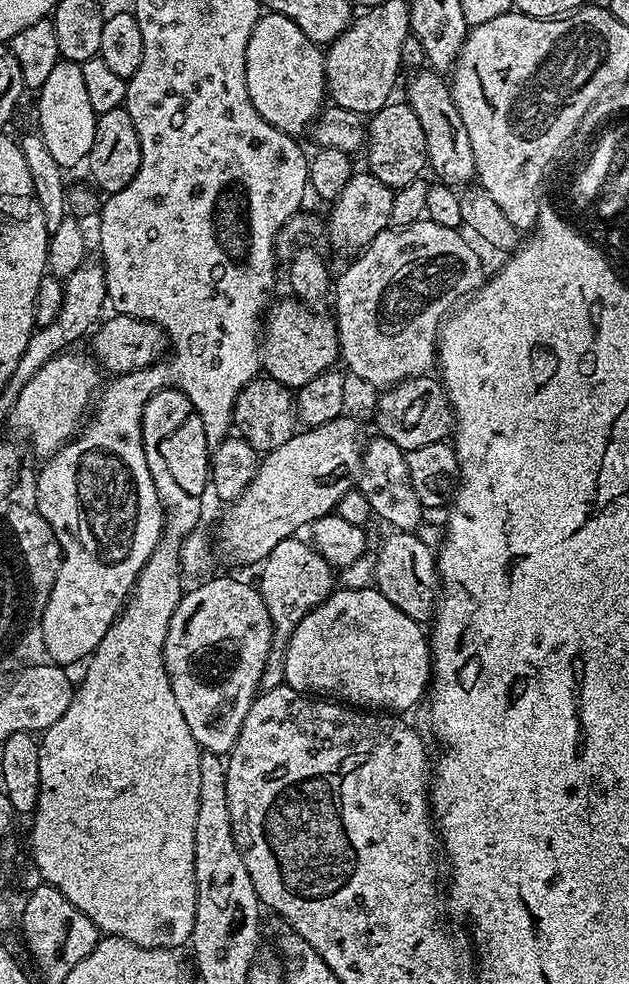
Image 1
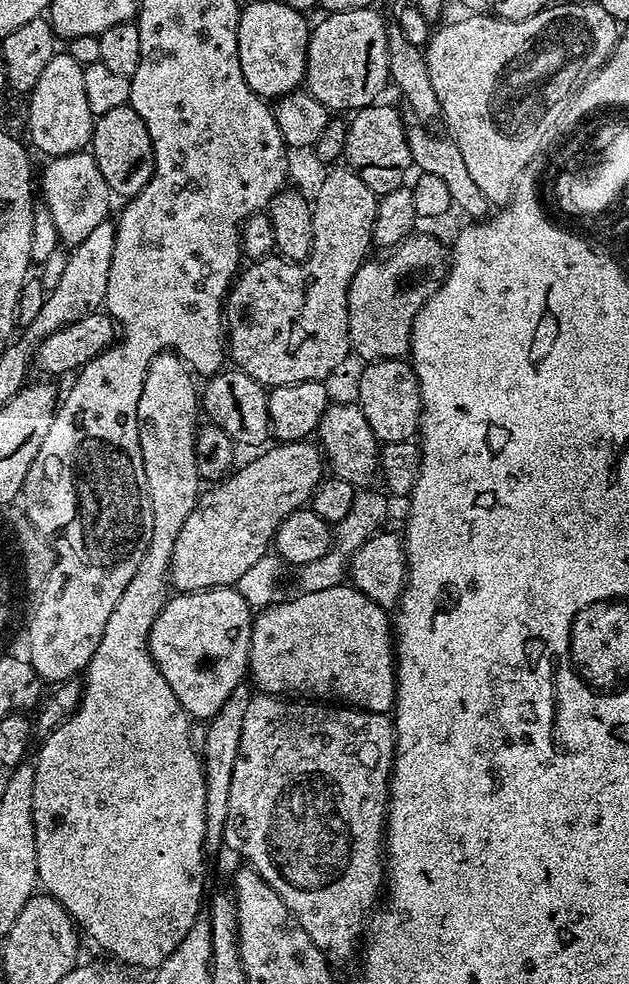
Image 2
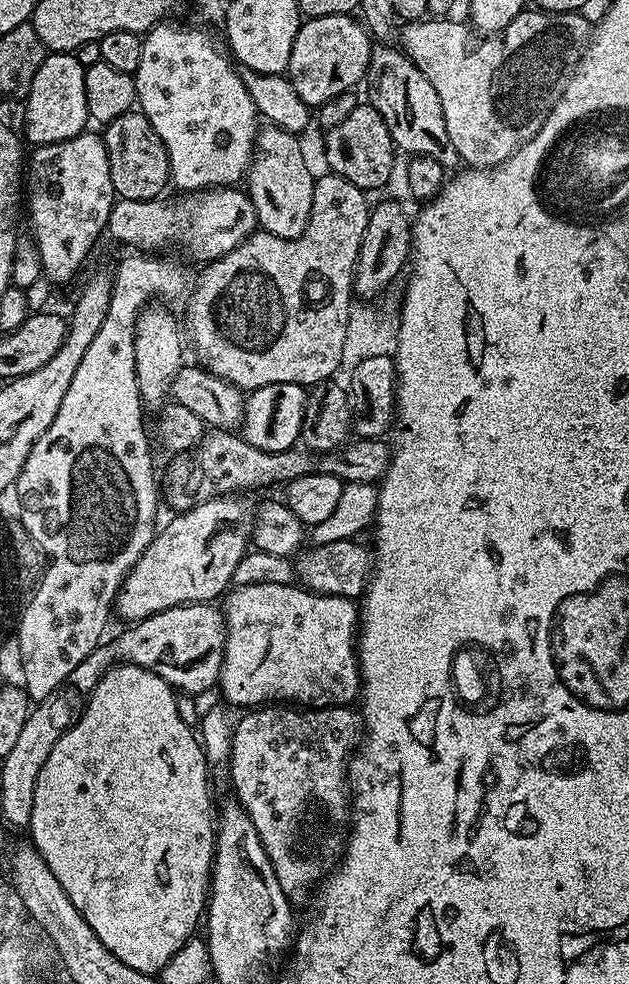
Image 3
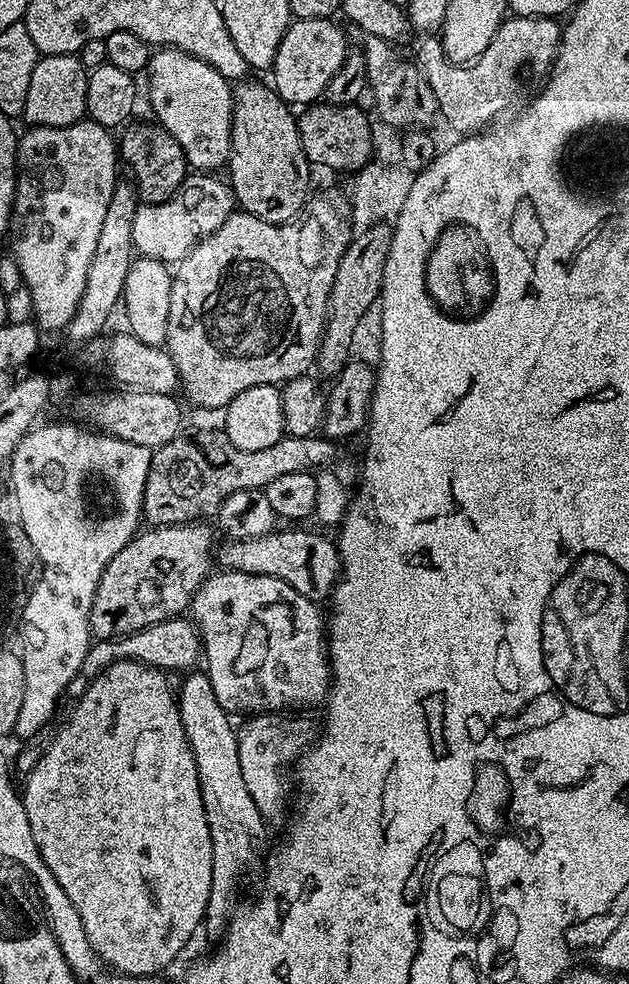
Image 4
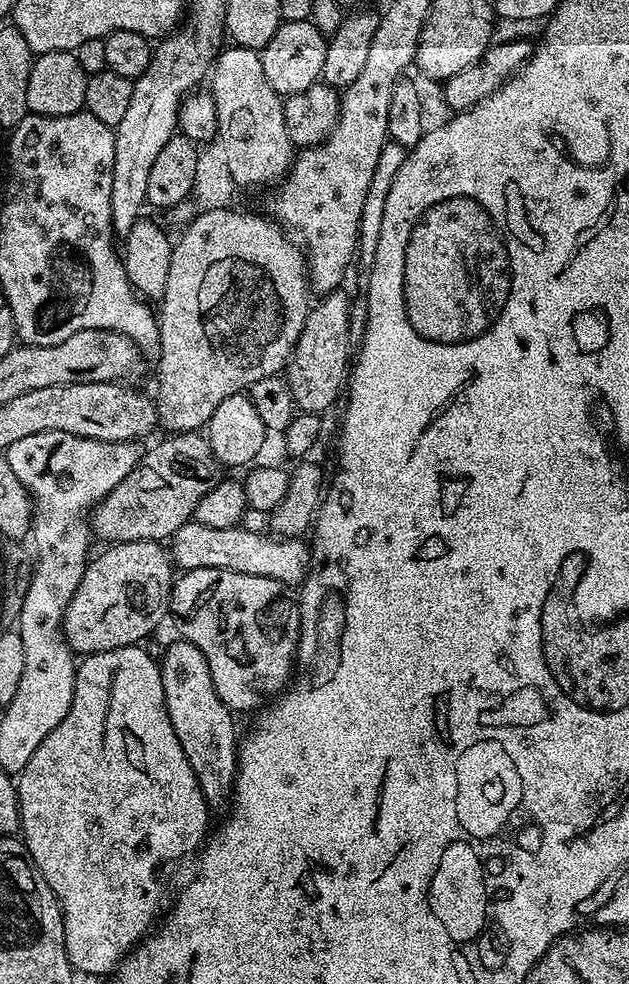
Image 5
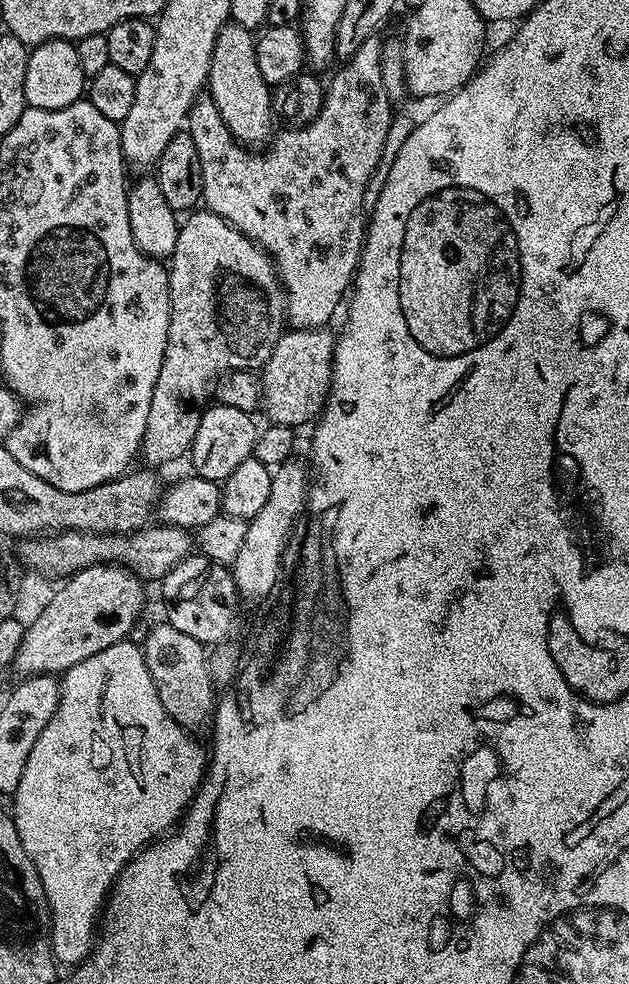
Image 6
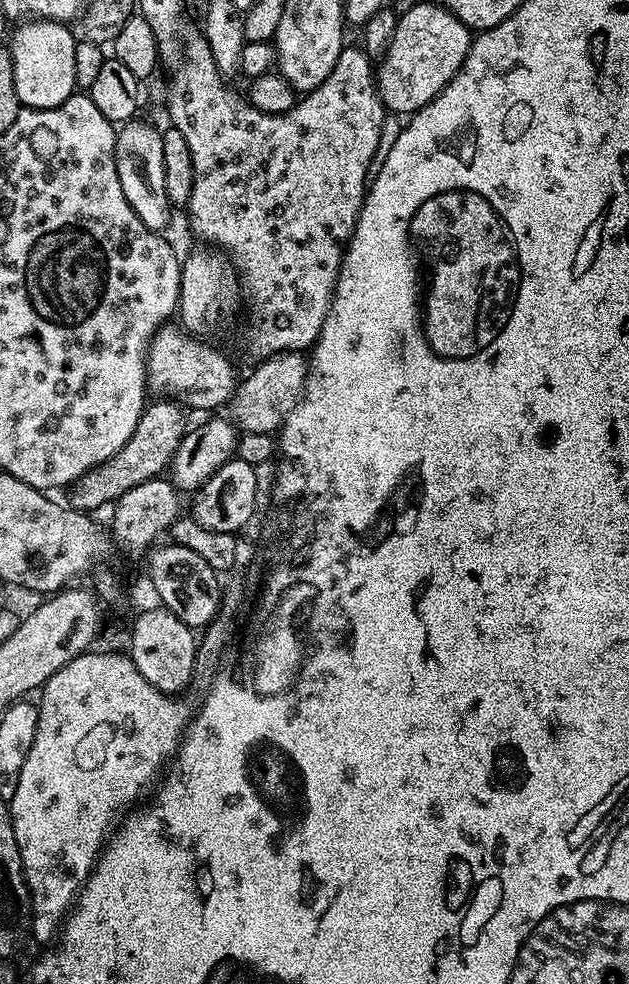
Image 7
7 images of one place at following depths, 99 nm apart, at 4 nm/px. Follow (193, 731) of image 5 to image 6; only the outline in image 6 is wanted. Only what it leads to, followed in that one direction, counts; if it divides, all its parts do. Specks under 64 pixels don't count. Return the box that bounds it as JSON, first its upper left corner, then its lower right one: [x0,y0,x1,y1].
[142,622,218,730]

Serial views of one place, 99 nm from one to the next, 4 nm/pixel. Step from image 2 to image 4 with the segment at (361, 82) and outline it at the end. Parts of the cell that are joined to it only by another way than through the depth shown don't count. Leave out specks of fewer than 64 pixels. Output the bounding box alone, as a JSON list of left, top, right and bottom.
[270,18,350,106]

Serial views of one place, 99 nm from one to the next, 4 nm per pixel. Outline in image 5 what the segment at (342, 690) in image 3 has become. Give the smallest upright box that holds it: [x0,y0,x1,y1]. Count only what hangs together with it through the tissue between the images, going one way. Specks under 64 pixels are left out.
[170,568,300,714]

